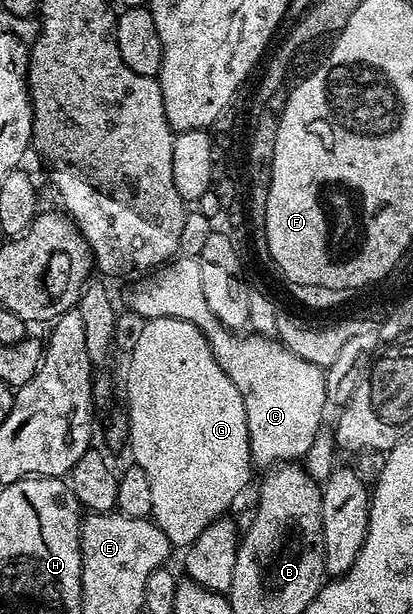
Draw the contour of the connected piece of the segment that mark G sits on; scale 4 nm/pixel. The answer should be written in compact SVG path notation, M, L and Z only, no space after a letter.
M176 318L146 319L141 328L141 336L138 338L137 344L133 344L128 358L131 359L127 362L126 445L131 446L131 454L135 457L132 458L134 465L139 466L141 472L145 472L145 476L149 480L149 488L153 495L151 518L155 525L171 541L172 547L179 548L179 546L183 546L182 548L189 548L195 543L197 536L201 536L201 532L205 532L205 528L214 518L224 517L230 511L227 509L234 504L235 497L246 488L247 481L251 478L253 463L251 460L251 445L249 444L249 424L245 416L245 400L241 400L241 392L237 388L237 384L233 384L233 380L229 380L229 376L225 376L221 364L217 364L217 360L213 356L203 333L185 320L177 320Z

